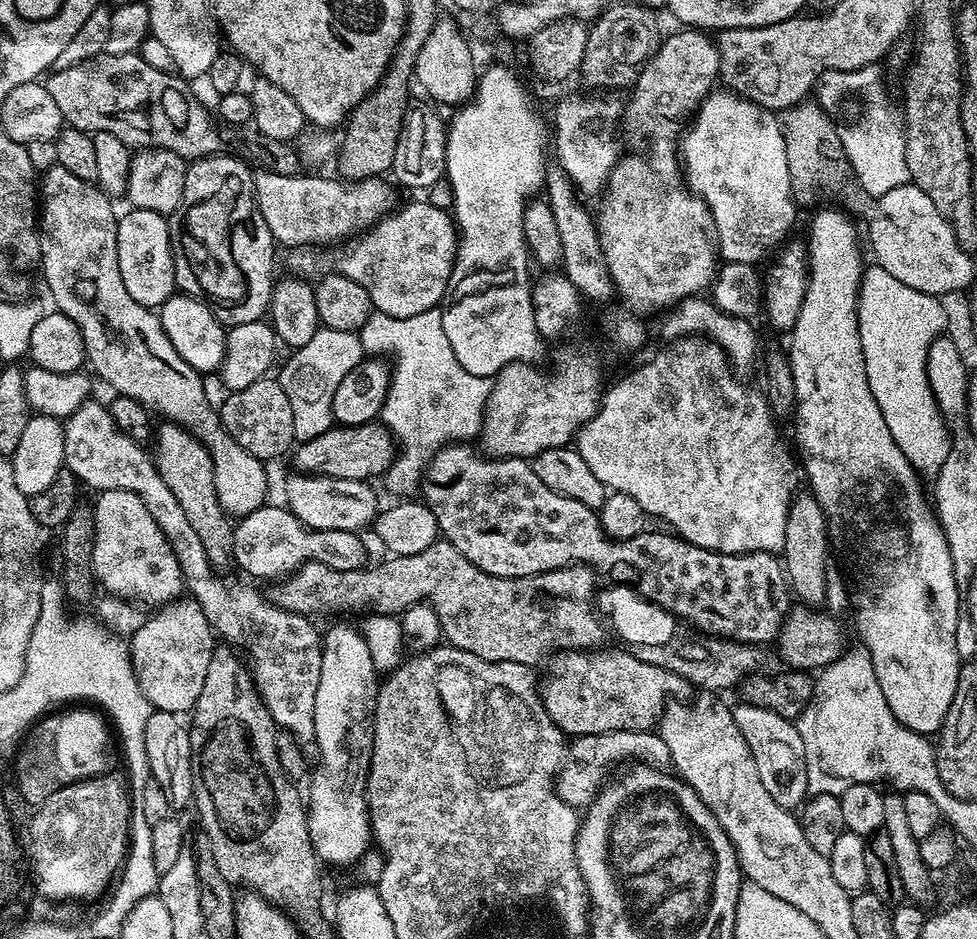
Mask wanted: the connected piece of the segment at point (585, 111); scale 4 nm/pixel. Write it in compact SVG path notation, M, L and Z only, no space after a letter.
M604 90L599 94L588 94L592 96L564 96L556 104L556 156L560 159L559 171L572 182L573 185L581 193L596 192L599 193L604 185L608 182L608 175L612 173L613 166L616 165L618 159L618 151L616 152L616 131L619 133L622 128L622 100L619 100L619 95L613 94L611 91Z

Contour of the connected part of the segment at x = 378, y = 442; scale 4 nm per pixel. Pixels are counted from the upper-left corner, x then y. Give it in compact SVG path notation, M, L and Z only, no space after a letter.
M379 422L360 424L357 428L334 426L324 435L301 443L295 449L295 452L297 451L295 471L300 474L368 482L373 479L371 476L383 477L392 467L394 459L392 444L394 445L392 433Z

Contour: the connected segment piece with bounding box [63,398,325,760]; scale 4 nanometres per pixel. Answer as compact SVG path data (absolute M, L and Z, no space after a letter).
M95 398L85 400L84 407L74 410L74 414L67 417L63 427L64 463L67 471L71 472L81 485L89 484L90 487L96 488L97 493L126 490L138 494L142 498L142 502L146 502L146 510L150 510L150 514L154 514L154 522L158 522L158 530L162 530L162 534L166 534L166 542L170 542L170 550L174 550L174 558L178 558L178 566L184 575L185 589L190 593L191 599L195 600L202 608L202 612L204 612L215 635L225 645L235 646L237 649L248 648L249 656L246 656L246 660L250 665L252 678L256 681L256 689L260 692L266 710L270 710L272 721L276 723L277 729L283 730L297 741L301 755L305 759L317 759L319 746L315 738L314 714L316 712L316 693L321 678L321 666L325 662L325 657L322 654L318 632L312 626L313 621L307 616L298 615L297 612L288 612L285 609L280 609L278 605L271 604L268 599L265 599L265 593L261 589L251 588L248 584L239 584L236 580L227 584L226 581L216 577L219 576L217 569L213 568L212 563L208 560L208 551L204 548L202 538L198 538L194 525L186 519L186 510L182 510L182 506L178 503L178 498L174 498L170 486L166 486L166 482L162 482L153 457L149 453L147 456L140 449L143 447L117 426L111 411L105 405L103 408Z

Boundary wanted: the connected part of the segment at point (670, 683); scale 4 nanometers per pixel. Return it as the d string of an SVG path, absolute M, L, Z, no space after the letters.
M631 651L557 652L547 661L548 673L539 685L546 714L566 735L606 734L614 730L647 732L660 723L660 716L673 698L684 698L690 685L678 674L650 666Z

